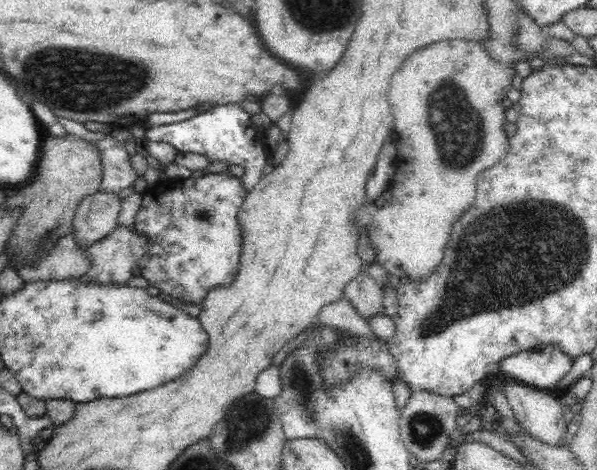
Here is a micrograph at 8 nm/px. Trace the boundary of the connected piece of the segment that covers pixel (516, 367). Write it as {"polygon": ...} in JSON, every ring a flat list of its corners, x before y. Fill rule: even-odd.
{"polygon":[[546,343,535,351,524,351,503,358,498,371,488,375,482,385,488,388,491,382,503,384,505,380,514,379,537,389,550,389,570,372,573,359,558,345]]}

